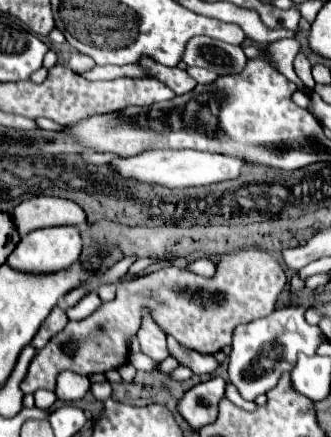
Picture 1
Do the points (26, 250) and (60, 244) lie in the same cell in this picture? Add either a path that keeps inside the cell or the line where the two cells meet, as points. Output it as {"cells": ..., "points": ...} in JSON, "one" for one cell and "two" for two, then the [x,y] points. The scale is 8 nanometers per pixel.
{"cells":"one","points":[[43,252]]}

